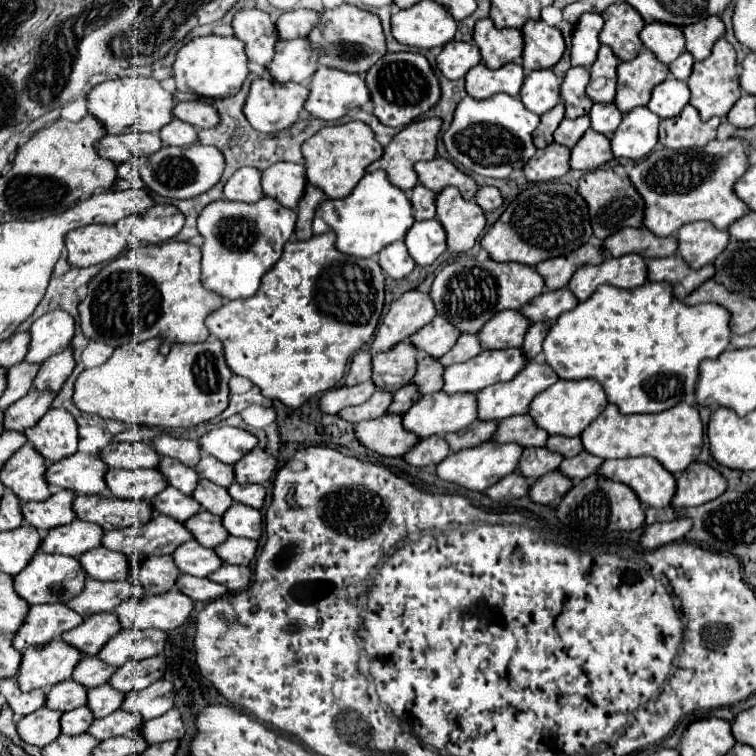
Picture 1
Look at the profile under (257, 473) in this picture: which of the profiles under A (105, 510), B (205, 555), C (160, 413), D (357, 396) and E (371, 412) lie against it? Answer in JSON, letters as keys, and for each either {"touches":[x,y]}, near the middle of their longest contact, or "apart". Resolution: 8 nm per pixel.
{"A":"apart","B":"apart","C":"apart","D":"apart","E":"apart"}

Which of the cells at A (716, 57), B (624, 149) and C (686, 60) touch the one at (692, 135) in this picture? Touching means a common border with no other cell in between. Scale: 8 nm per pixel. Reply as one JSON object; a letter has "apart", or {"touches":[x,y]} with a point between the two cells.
{"A":{"touches":[699,114]},"B":{"touches":[658,131]},"C":"apart"}

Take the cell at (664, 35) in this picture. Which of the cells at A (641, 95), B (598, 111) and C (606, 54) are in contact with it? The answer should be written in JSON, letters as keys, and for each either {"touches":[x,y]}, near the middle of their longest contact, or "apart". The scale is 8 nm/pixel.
{"A":{"touches":[655,56]},"B":"apart","C":"apart"}

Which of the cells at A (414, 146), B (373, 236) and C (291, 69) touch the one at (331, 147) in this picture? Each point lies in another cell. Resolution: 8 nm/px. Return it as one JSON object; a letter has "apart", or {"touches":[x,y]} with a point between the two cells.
{"A":{"touches":[375,160]},"B":{"touches":[351,190]},"C":"apart"}

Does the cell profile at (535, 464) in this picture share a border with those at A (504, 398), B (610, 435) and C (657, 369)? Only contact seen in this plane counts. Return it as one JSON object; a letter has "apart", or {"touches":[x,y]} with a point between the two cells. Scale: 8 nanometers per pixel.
{"A":"apart","B":"apart","C":"apart"}

